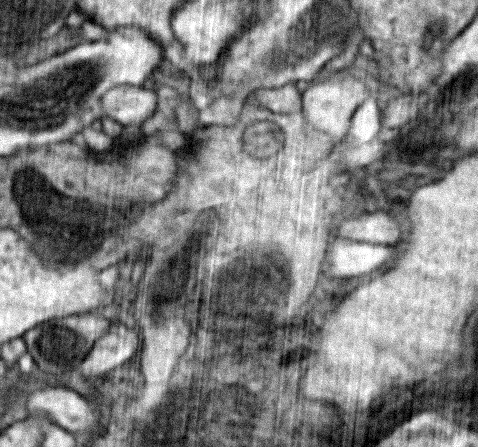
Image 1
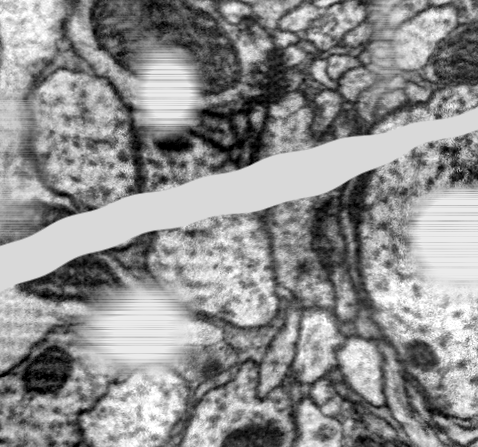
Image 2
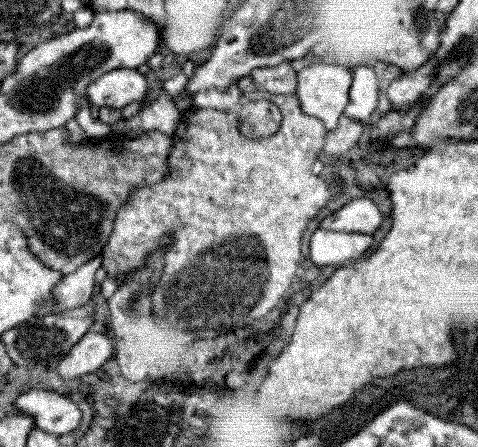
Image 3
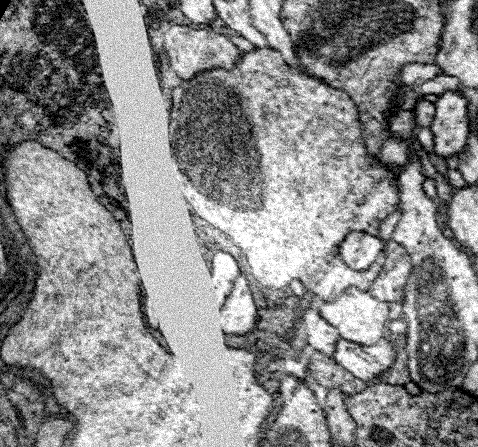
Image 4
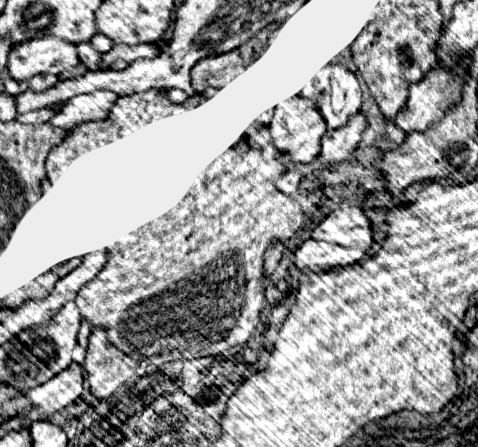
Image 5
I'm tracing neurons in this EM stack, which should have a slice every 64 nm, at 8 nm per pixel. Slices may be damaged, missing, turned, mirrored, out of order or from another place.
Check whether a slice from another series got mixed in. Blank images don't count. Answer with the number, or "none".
2

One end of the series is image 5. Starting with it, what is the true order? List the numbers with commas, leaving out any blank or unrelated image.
5, 4, 3, 1

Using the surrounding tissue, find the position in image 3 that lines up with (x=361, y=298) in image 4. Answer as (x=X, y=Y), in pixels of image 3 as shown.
(x=302, y=100)

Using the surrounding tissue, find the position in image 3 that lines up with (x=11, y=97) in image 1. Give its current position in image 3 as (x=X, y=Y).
(x=7, y=86)

